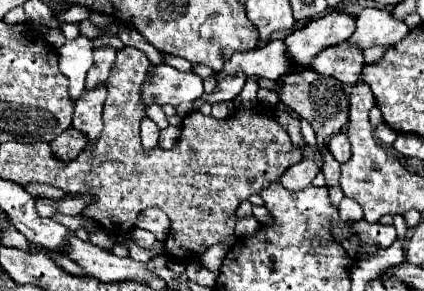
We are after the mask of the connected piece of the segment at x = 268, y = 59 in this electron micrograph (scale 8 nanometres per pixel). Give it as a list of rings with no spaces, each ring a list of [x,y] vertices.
[[[275,40],[265,48],[235,52],[231,60],[225,62],[223,70],[215,72],[215,78],[223,80],[227,76],[235,76],[237,72],[245,72],[247,76],[263,76],[269,80],[277,80],[279,76],[289,72],[289,60],[285,56],[283,40]]]

